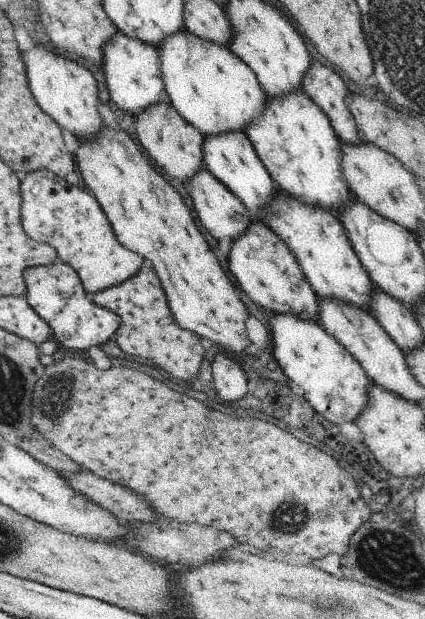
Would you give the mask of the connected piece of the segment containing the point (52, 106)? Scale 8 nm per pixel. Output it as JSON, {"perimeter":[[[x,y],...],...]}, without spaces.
{"perimeter":[[[40,44],[20,53],[27,84],[39,108],[59,126],[79,139],[90,139],[104,125],[97,113],[95,79],[86,66],[63,54],[56,55]]]}

